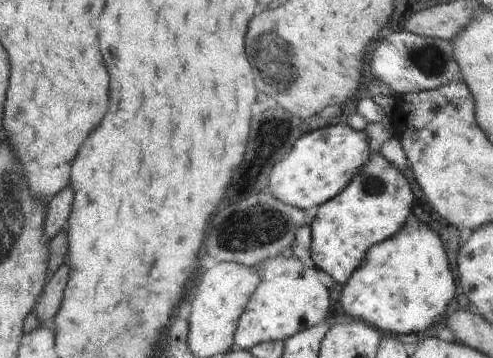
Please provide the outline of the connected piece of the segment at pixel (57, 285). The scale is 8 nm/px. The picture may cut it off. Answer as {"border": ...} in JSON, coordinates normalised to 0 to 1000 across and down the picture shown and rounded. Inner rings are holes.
{"border":[[[130,732],[122,751],[116,751],[110,768],[91,788],[87,818],[69,863],[81,902],[101,908],[110,899],[126,846],[130,807],[138,796],[138,779],[142,779],[142,746]]]}

